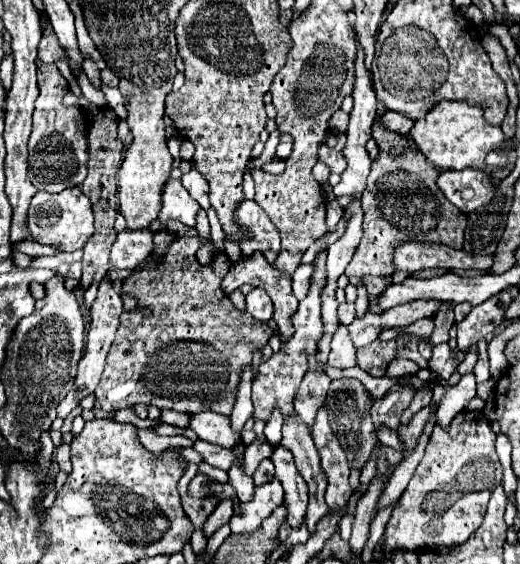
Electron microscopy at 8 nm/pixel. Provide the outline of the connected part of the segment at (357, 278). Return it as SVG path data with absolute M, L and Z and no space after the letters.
M378 101L376 119L372 125L372 137L380 147L380 157L372 163L372 171L368 175L368 185L362 193L362 209L364 209L364 235L362 241L346 267L346 277L352 285L364 285L370 301L370 313L382 313L378 305L378 297L386 287L392 285L394 275L394 249L406 241L418 243L444 243L452 249L462 249L464 245L464 229L466 215L448 203L444 193L436 187L436 177L440 171L430 165L412 141L406 137L386 129L380 123L380 117L388 111L388 107Z

